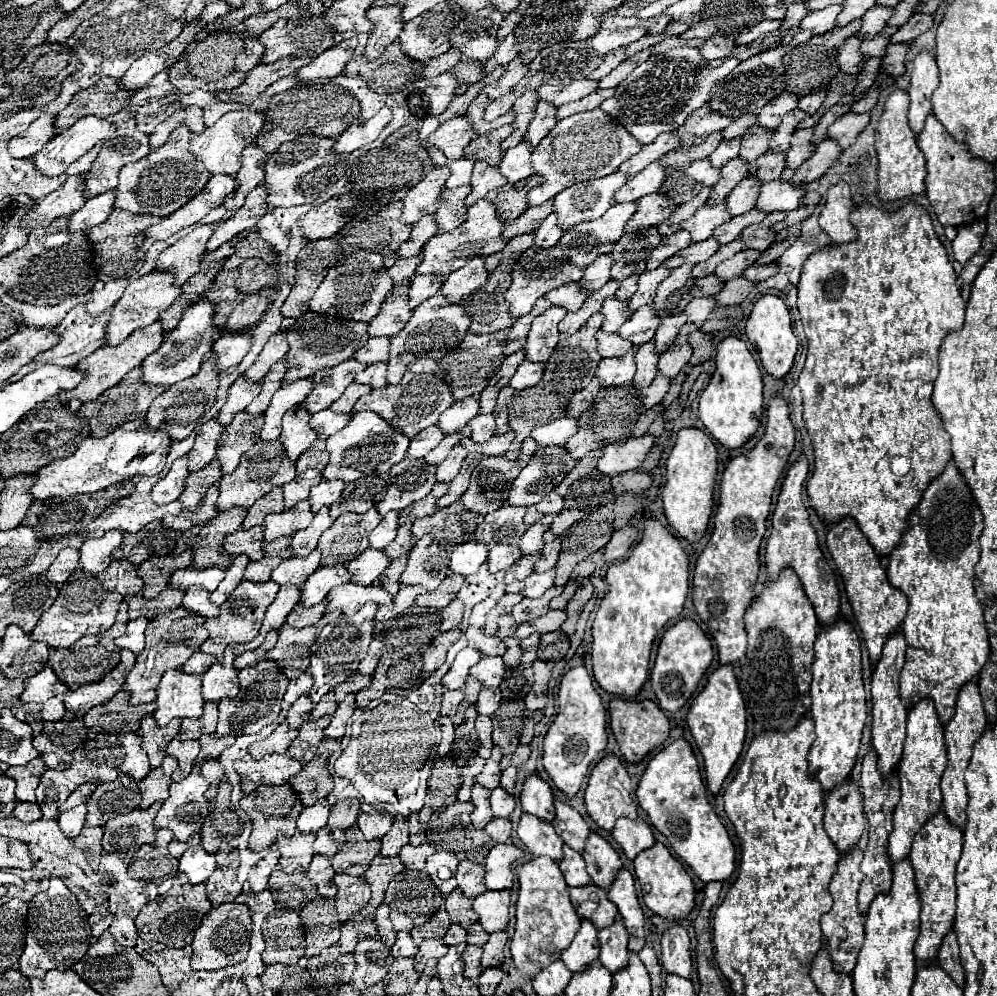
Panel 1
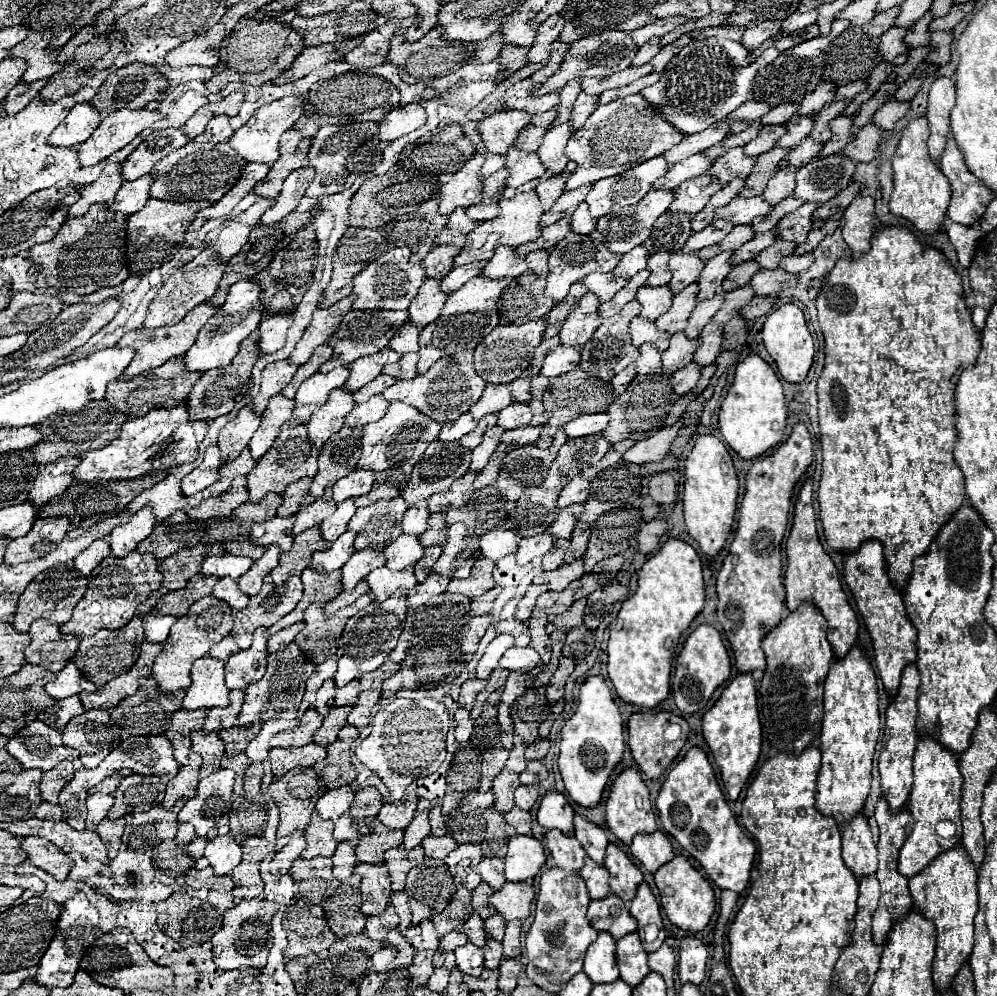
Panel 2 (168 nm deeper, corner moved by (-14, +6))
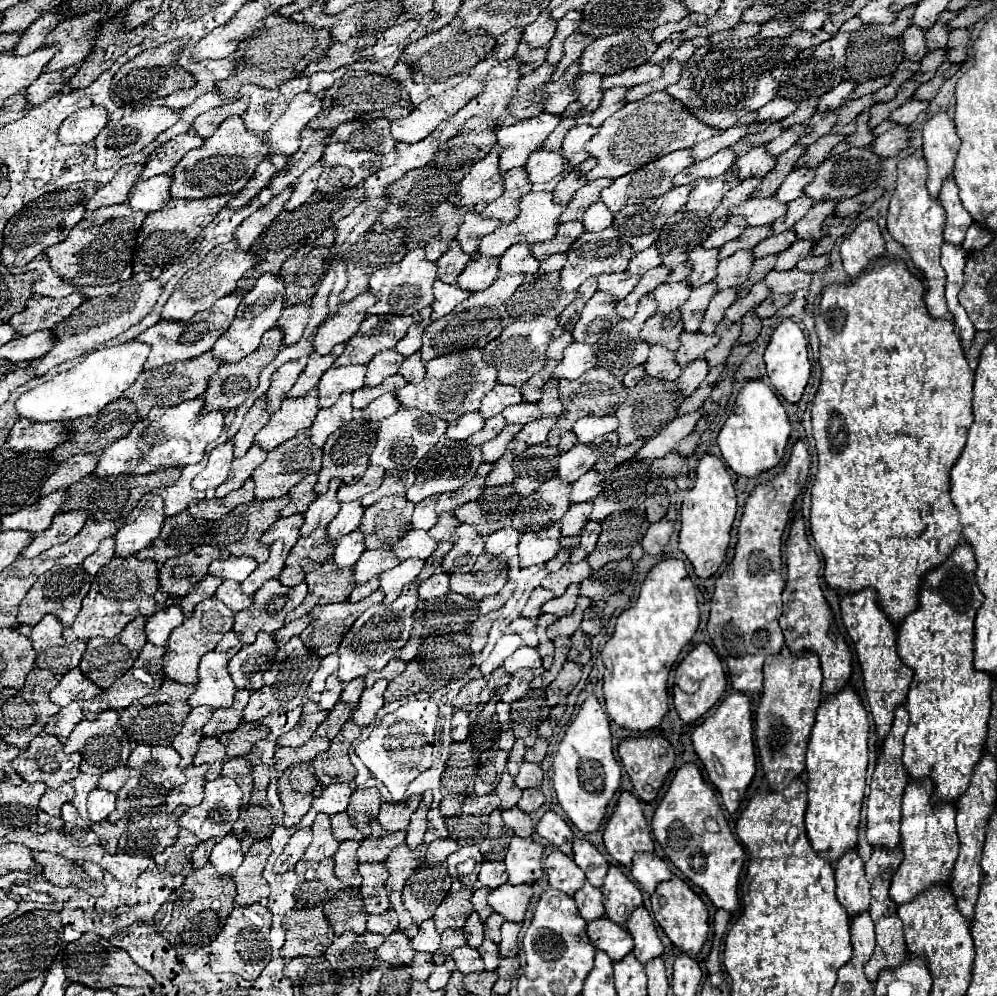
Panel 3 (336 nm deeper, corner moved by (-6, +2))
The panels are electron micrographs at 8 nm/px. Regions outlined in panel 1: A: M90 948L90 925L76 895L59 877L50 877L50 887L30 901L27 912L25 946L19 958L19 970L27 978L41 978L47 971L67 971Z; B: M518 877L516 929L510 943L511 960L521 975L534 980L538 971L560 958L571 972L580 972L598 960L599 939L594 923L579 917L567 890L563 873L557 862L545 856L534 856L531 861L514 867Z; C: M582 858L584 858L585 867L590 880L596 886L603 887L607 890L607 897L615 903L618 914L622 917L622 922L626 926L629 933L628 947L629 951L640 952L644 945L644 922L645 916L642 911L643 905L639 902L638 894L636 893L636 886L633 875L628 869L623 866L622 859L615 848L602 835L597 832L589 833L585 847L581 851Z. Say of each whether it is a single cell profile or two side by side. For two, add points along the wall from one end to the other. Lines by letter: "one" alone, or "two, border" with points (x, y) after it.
A: one
B: two, border (581, 918), (569, 944), (560, 952), (560, 957)
C: two, border (621, 867), (614, 873), (613, 880), (607, 889)

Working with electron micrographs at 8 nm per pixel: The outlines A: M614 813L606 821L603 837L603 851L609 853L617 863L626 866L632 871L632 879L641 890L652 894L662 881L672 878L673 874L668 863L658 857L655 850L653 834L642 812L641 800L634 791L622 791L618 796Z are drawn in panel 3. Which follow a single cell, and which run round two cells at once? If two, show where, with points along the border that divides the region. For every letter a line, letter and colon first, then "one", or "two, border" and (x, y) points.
A: two, border (652, 852), (638, 851), (631, 858), (630, 867)

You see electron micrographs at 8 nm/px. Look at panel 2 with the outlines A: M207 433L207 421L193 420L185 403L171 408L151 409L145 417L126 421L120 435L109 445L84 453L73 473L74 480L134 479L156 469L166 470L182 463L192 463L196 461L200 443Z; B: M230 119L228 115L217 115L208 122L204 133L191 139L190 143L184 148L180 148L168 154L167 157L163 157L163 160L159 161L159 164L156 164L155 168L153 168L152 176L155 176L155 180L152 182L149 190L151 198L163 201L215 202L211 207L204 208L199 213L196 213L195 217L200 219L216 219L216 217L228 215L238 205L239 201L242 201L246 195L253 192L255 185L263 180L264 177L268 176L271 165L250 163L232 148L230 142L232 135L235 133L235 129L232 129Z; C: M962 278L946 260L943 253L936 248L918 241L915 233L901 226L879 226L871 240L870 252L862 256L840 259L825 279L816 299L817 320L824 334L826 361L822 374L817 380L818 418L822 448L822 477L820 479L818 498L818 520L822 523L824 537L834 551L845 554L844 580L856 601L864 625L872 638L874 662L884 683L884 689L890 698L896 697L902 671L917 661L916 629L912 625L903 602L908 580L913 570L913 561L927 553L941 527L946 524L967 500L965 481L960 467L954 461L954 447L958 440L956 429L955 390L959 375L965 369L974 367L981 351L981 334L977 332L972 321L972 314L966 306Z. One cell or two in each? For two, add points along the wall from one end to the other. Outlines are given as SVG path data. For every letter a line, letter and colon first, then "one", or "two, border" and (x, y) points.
A: one
B: two, border (249, 162), (241, 172), (239, 179), (215, 202)
C: two, border (845, 554), (853, 553), (865, 541), (877, 540), (882, 547), (888, 580), (902, 596)

